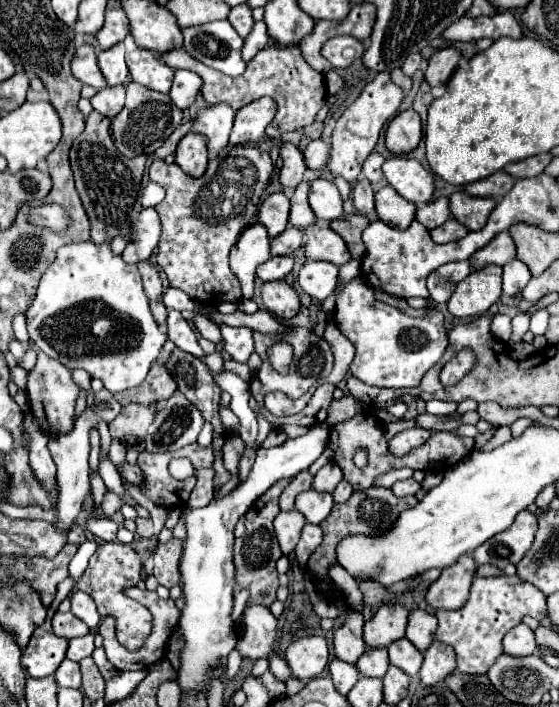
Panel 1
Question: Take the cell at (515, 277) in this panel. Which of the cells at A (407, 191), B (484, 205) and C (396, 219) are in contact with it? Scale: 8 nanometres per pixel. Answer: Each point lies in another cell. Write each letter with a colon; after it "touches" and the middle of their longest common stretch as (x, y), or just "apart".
A: apart
B: apart
C: apart

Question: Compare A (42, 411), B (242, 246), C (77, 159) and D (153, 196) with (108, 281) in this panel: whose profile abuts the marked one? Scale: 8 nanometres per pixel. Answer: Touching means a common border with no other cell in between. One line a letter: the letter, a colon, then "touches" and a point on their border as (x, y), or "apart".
A: touches (55, 359)
B: apart
C: touches (98, 243)
D: apart

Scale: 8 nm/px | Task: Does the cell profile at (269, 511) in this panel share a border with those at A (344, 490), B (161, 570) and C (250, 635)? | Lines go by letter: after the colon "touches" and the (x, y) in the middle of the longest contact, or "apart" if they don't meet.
A: apart
B: apart
C: touches (259, 603)

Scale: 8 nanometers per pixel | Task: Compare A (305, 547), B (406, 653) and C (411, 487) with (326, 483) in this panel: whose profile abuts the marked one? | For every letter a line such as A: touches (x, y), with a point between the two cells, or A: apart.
A: apart
B: apart
C: apart

